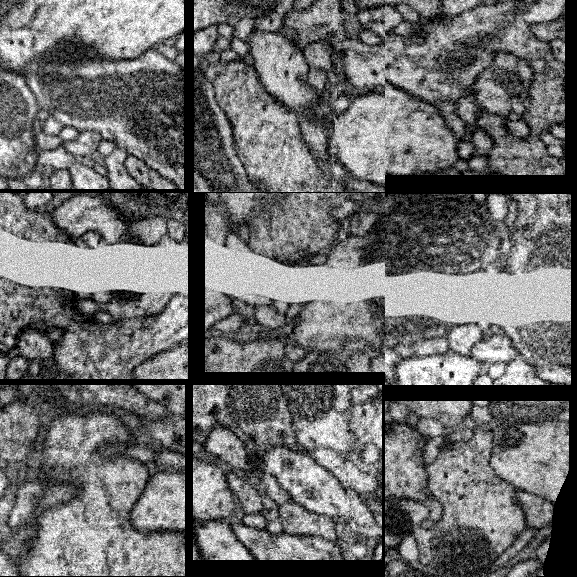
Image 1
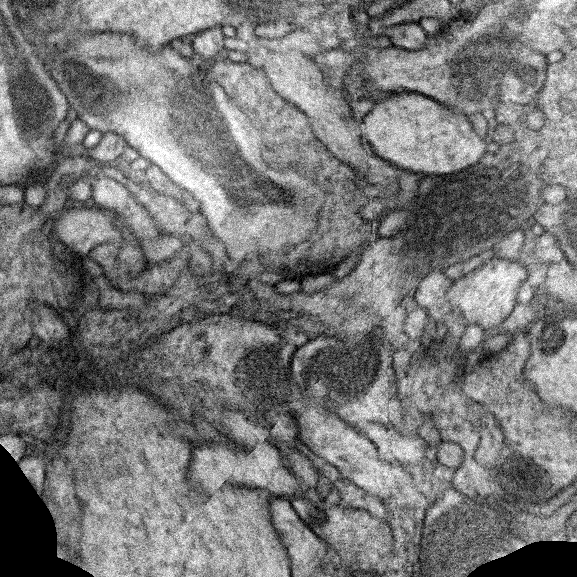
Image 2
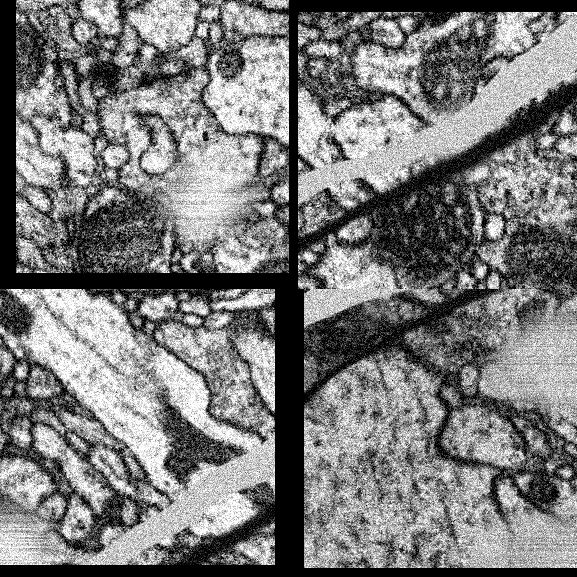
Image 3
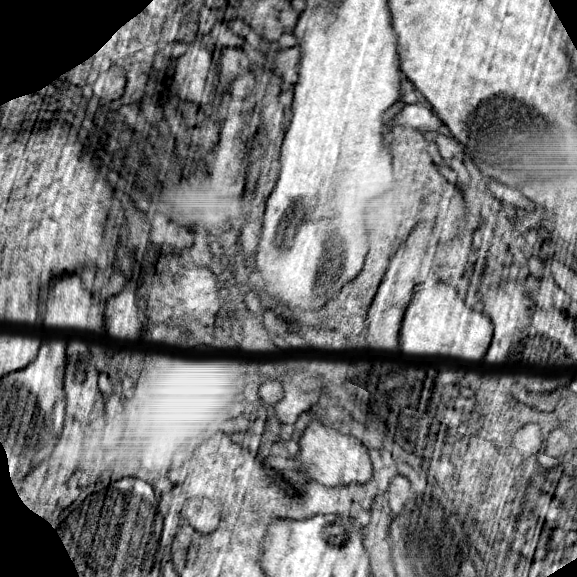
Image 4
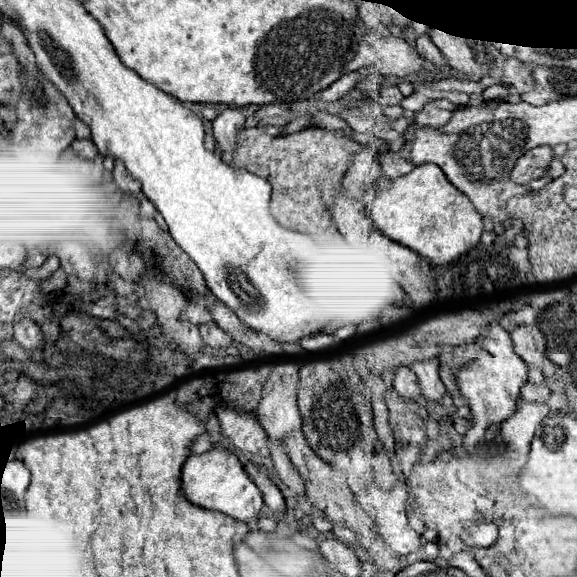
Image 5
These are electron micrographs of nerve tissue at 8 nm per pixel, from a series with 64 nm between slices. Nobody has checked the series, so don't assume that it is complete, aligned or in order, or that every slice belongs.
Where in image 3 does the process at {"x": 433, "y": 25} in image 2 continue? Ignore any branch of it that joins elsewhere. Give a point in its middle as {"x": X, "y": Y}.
{"x": 409, "y": 24}

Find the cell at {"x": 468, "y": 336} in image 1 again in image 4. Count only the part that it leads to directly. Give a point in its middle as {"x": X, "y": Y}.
{"x": 383, "y": 464}

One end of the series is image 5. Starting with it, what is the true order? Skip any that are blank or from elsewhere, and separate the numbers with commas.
5, 4, 3, 2, 1

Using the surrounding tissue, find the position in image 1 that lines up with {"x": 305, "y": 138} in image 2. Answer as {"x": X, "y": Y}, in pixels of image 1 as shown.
{"x": 282, "y": 135}

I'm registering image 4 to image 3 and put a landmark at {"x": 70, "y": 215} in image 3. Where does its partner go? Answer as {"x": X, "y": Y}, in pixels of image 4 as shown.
{"x": 112, "y": 470}

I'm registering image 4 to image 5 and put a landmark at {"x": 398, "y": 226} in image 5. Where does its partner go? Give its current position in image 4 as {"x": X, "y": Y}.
{"x": 414, "y": 332}

